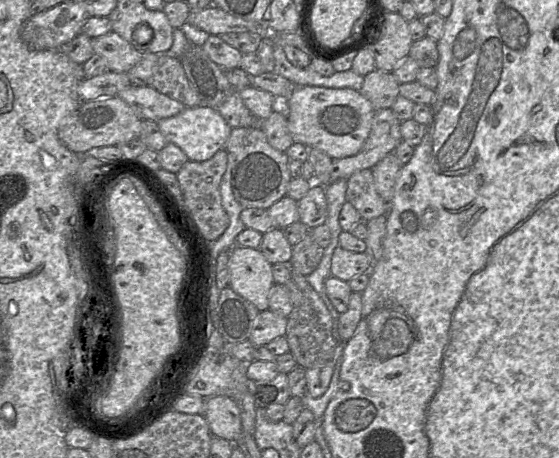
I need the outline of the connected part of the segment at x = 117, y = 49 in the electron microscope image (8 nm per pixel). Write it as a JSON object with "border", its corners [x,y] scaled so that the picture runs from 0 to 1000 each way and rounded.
{"border":[[[202,68],[165,83],[165,105],[168,116],[190,129],[202,157],[227,159],[259,120]]]}

